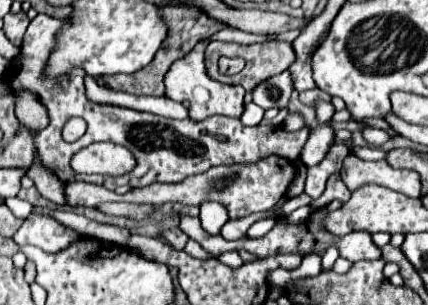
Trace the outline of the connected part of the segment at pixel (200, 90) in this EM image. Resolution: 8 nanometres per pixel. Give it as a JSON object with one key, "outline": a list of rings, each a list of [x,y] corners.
{"outline":[[[197,44],[185,58],[179,58],[171,64],[171,68],[165,74],[165,86],[167,86],[167,98],[175,102],[189,102],[189,116],[193,120],[205,120],[211,114],[223,114],[223,116],[235,116],[239,118],[243,112],[243,86],[229,86],[213,80],[203,64],[203,50],[207,44]]]}

